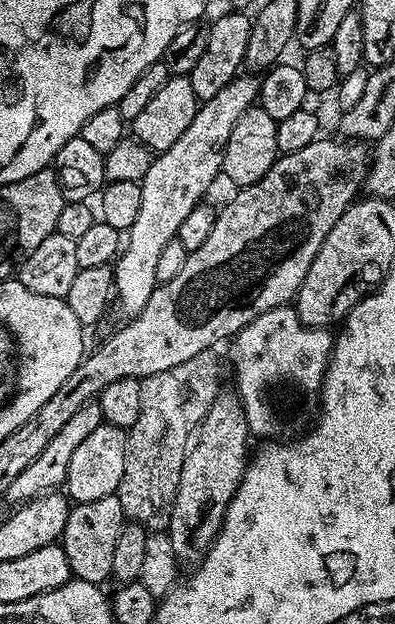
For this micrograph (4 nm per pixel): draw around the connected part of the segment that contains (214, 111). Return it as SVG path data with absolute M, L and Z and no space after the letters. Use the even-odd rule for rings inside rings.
M242 72L232 79L212 100L201 103L196 112L196 120L188 124L184 136L172 144L172 148L161 151L151 161L148 172L141 180L140 213L136 215L136 224L125 235L124 249L119 253L114 268L114 293L116 306L132 319L148 304L156 280L156 263L160 261L160 252L173 238L178 237L180 224L198 206L210 190L210 185L222 174L224 148L232 128L249 106L258 101L259 79L253 73Z

